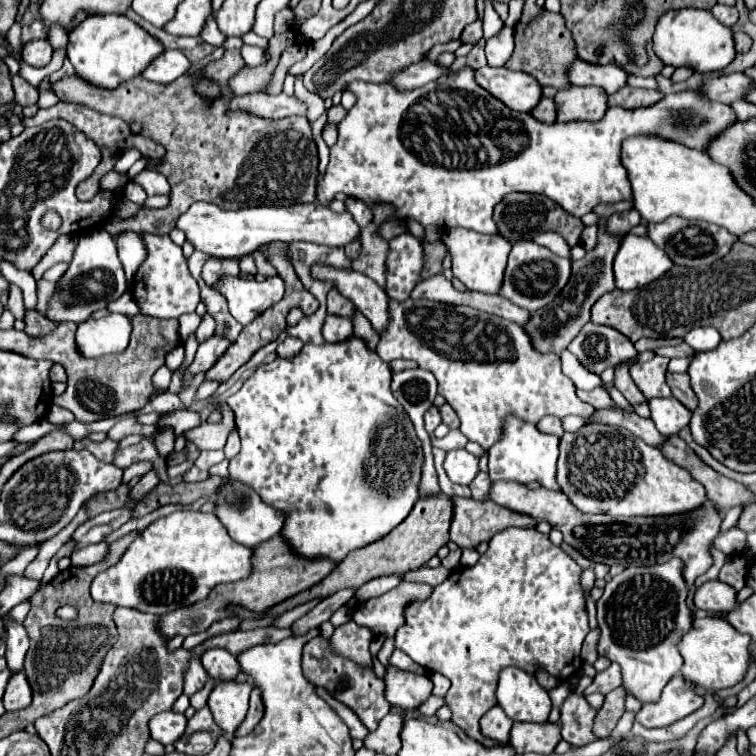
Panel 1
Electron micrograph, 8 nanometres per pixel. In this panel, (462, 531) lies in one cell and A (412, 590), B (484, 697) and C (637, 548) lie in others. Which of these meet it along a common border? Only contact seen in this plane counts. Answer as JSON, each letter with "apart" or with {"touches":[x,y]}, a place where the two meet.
{"A":"apart","B":{"touches":[510,527]},"C":{"touches":[513,511]}}

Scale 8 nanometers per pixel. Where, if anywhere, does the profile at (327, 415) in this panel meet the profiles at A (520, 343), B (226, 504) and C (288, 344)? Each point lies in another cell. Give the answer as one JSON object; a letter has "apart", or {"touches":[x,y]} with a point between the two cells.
{"A":{"touches":[380,357]},"B":{"touches":[263,501]},"C":{"touches":[293,357]}}

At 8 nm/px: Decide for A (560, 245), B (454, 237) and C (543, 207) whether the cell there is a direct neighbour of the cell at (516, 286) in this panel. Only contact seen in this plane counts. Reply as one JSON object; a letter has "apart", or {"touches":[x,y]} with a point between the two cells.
{"A":{"touches":[550,250]},"B":{"touches":[504,270]},"C":{"touches":[525,239]}}

